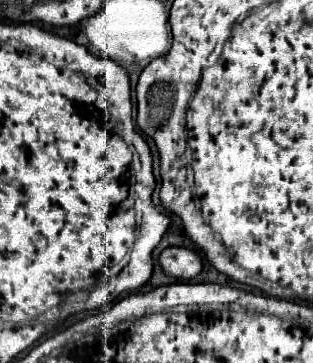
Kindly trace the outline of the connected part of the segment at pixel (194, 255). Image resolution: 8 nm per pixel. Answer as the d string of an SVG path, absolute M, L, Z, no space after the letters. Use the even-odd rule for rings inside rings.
M172 246L160 254L160 266L168 276L190 280L202 272L202 258L196 248Z

